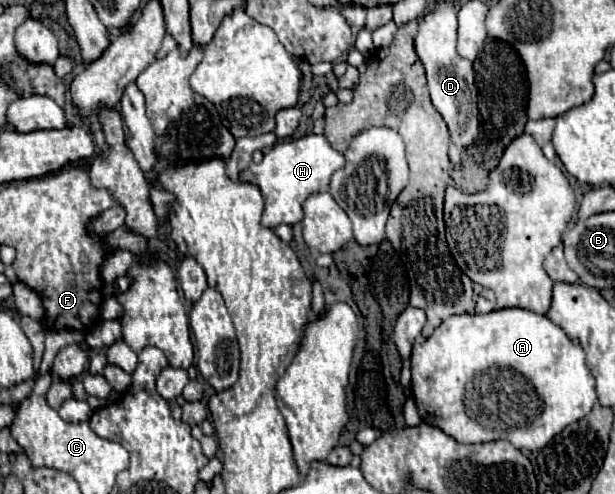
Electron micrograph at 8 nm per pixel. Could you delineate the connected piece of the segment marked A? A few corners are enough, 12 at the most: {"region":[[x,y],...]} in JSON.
{"region":[[524,308],[414,344],[422,420],[542,450],[598,402],[582,346]]}

